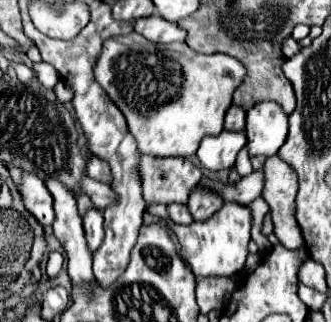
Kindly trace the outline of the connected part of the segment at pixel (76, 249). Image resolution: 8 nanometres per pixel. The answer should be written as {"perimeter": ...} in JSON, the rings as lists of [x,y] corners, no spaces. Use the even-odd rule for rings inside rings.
{"perimeter":[[[45,179],[45,185],[49,193],[55,199],[55,221],[53,231],[55,237],[61,241],[61,245],[67,251],[67,267],[69,277],[75,287],[87,287],[95,281],[93,269],[91,269],[91,255],[87,249],[81,215],[77,213],[77,203],[73,193],[59,181],[59,179]]]}

